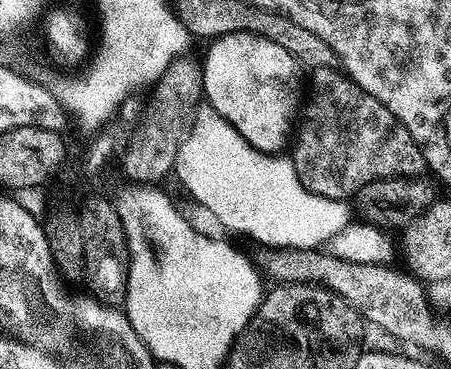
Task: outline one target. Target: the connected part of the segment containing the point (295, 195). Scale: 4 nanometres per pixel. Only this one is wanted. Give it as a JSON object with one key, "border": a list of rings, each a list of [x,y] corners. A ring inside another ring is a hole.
{"border":[[[202,105],[197,108],[192,126],[183,138],[174,162],[173,174],[178,175],[182,187],[196,199],[200,206],[207,207],[230,231],[239,231],[250,239],[262,243],[266,249],[301,247],[318,249],[329,244],[336,233],[352,221],[352,207],[345,199],[325,199],[314,195],[300,181],[293,162],[281,154],[265,155],[248,145],[244,137],[227,121],[215,113],[214,108]]]}

